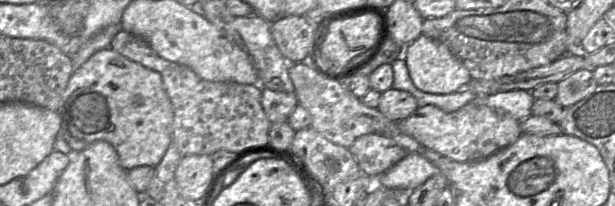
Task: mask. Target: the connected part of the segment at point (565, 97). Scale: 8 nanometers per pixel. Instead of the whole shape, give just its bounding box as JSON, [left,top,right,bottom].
[555,70,599,108]

